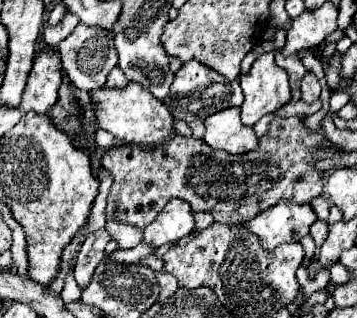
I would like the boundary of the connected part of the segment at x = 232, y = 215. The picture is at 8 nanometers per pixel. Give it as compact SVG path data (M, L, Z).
M302 116L274 118L270 122L268 132L258 138L258 148L246 154L226 154L220 150L212 150L204 140L186 138L186 136L172 136L170 140L166 140L166 144L160 144L158 148L152 150L138 148L136 144L114 146L102 154L102 168L112 178L106 218L144 228L160 214L160 210L166 206L170 198L178 198L186 200L190 208L194 208L194 212L210 212L214 220L220 224L244 224L246 220L252 220L258 212L274 206L278 200L292 200L296 204L306 204L322 192L322 174L314 172L310 164L320 156L336 152L332 152L330 148L316 152L316 146L328 142L324 130L310 134L302 122L304 122Z

